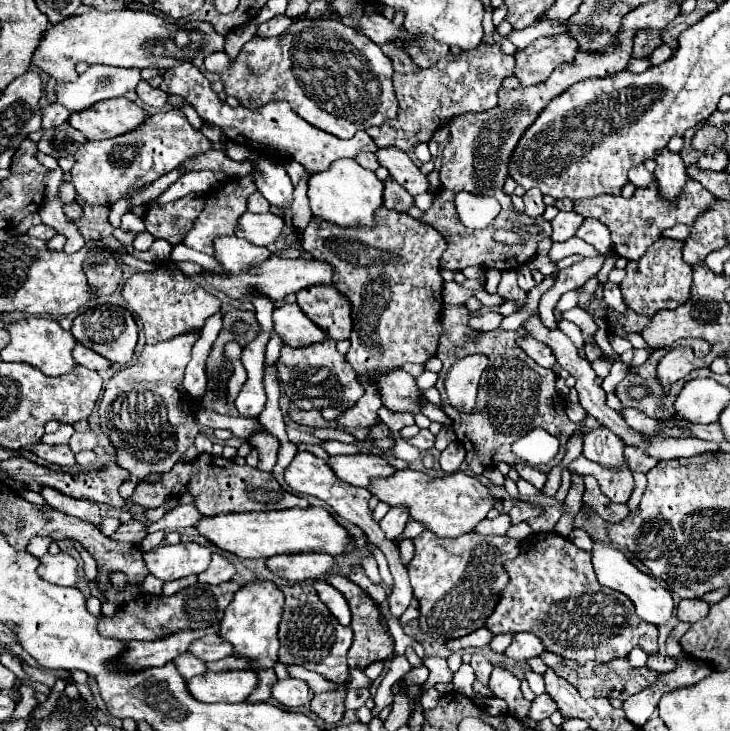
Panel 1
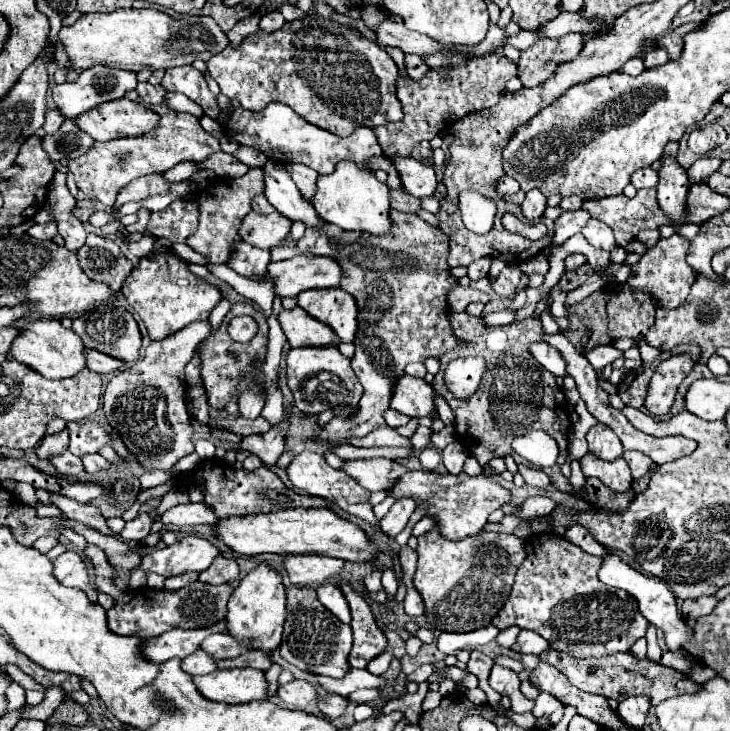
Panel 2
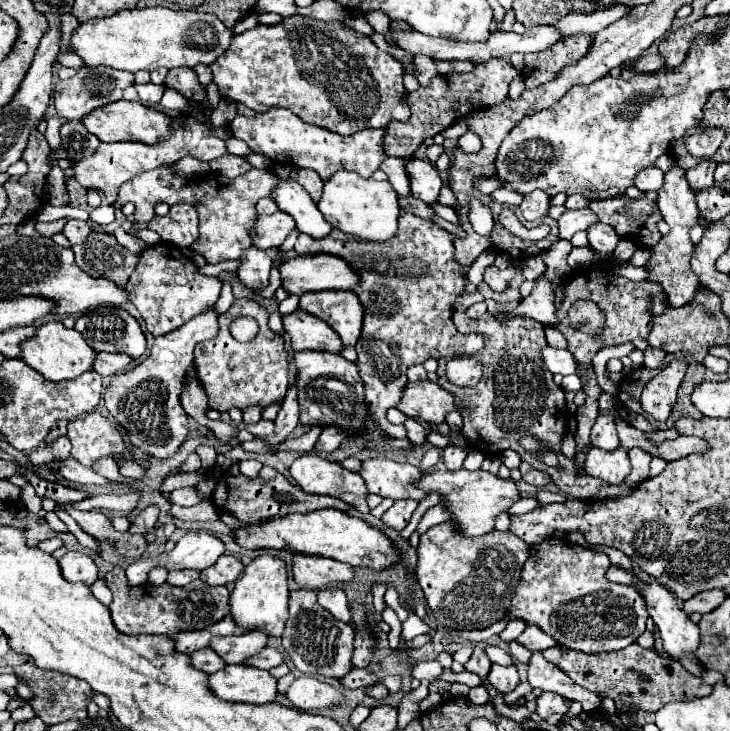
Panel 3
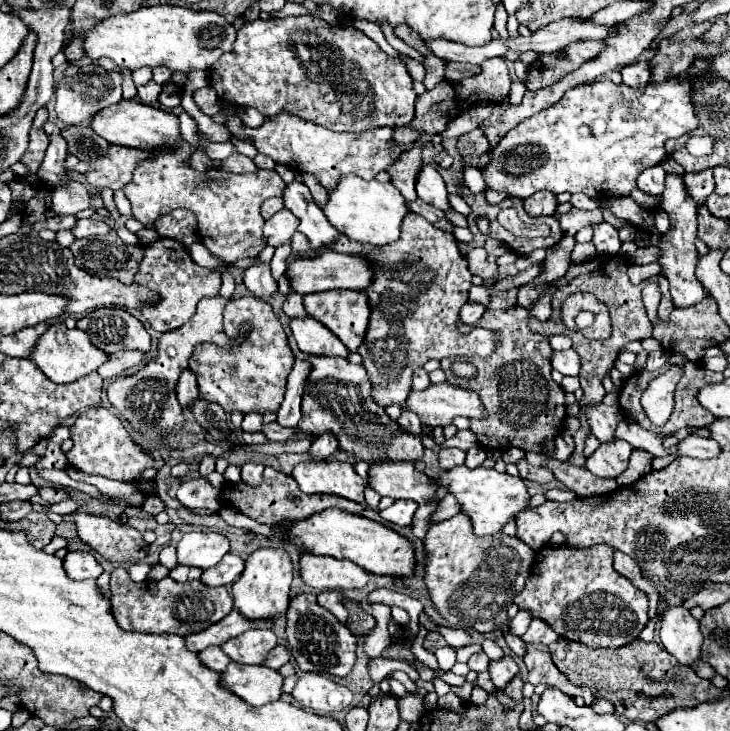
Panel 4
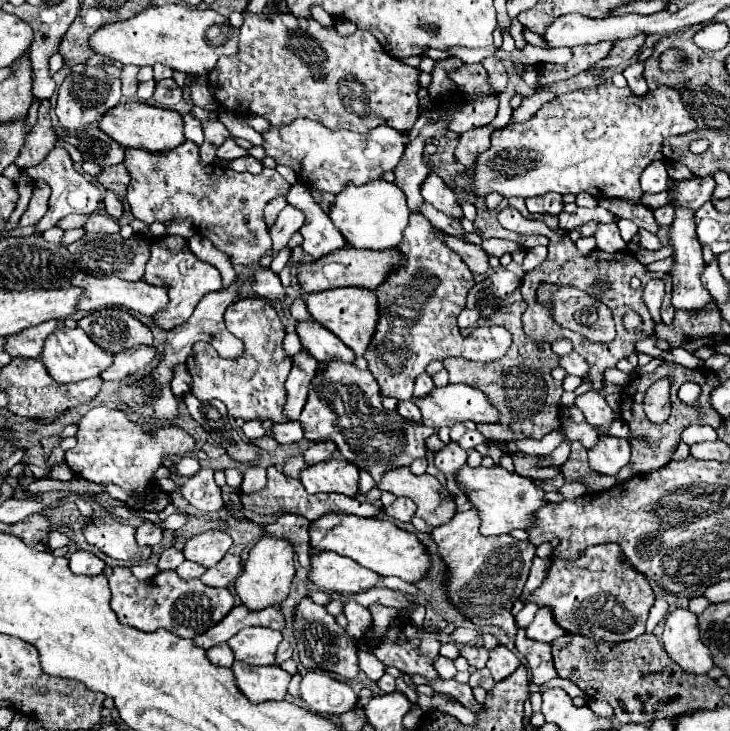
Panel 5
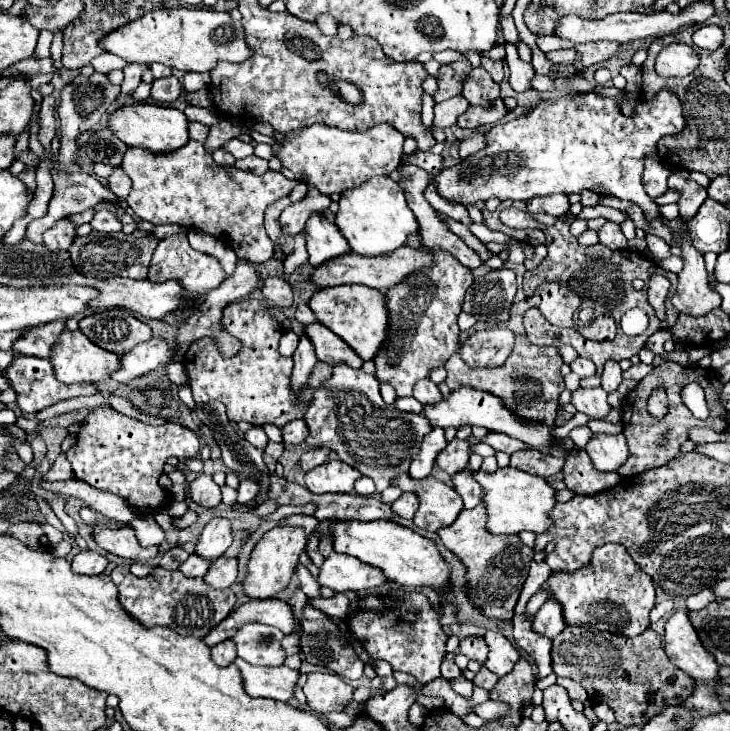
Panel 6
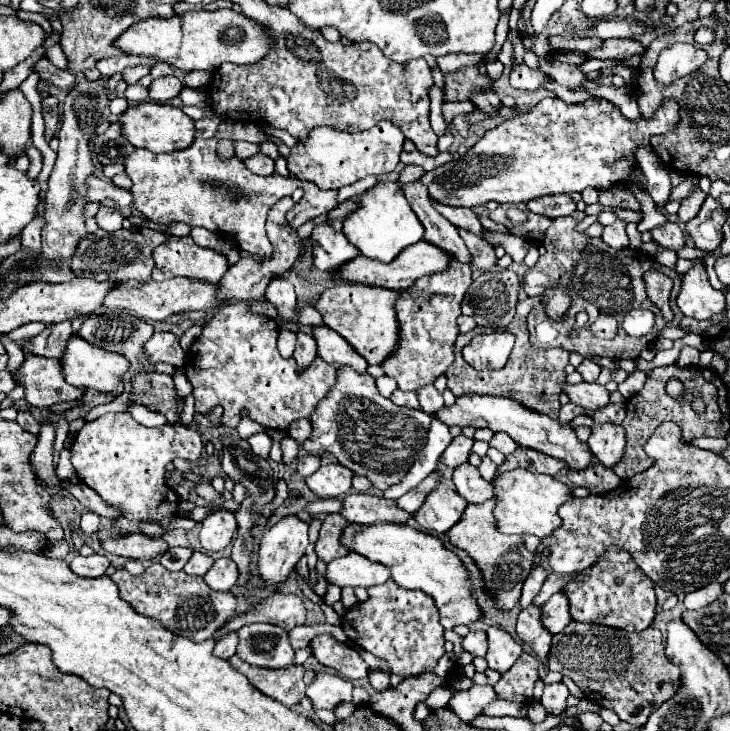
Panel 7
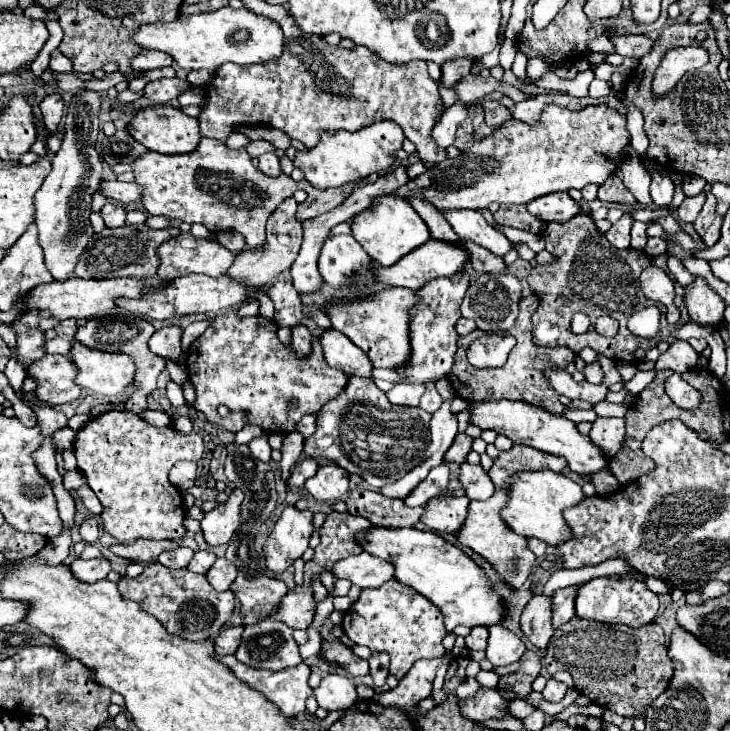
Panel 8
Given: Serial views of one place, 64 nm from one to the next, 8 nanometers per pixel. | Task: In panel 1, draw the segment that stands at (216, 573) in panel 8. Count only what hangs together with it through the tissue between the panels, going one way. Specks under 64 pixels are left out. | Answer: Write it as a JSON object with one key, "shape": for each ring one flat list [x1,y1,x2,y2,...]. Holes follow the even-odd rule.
{"shape":[[212,554,212,562,210,566,198,574,198,582,204,584,220,584,220,582,228,582,232,580,236,568,220,554]]}

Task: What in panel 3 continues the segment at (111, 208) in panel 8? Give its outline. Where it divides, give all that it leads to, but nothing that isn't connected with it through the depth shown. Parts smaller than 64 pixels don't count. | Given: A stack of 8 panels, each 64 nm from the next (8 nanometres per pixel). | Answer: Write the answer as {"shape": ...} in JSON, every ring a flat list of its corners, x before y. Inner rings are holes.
{"shape":[[66,218,66,224,64,224,64,228,62,228,62,234,68,238,70,246,82,244,82,242,88,238,90,232,92,232,92,230,90,230,88,222,84,222,84,220,74,220,74,218]]}

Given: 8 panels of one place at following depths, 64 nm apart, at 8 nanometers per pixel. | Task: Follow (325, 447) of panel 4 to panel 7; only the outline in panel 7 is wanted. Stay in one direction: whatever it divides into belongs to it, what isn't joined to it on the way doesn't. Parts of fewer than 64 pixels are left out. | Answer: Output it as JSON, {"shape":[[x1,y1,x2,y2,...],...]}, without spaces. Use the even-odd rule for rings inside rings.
{"shape":[[304,454,304,456,300,456,300,458,296,460,296,464,298,464,298,472,306,478,306,476,310,476,312,472,316,472,316,470,320,468,320,456]]}

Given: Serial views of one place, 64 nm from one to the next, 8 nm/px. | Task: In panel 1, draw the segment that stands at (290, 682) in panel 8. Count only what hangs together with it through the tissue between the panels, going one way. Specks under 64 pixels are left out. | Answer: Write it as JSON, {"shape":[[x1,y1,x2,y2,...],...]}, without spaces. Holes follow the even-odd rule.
{"shape":[[254,670,238,672,206,672,186,680,188,692,204,704,244,702,256,688,258,674]]}

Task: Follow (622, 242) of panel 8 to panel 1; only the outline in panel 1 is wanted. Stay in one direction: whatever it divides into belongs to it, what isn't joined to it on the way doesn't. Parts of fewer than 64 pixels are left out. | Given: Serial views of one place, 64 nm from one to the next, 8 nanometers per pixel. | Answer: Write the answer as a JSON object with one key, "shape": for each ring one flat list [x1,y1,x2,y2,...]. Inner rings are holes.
{"shape":[[586,218,582,222,582,226,576,230,576,236,582,238,586,244,594,246,596,252,600,254,608,254,612,250,612,242,610,242,610,232,608,228,604,228,604,224,600,224,598,220]]}

